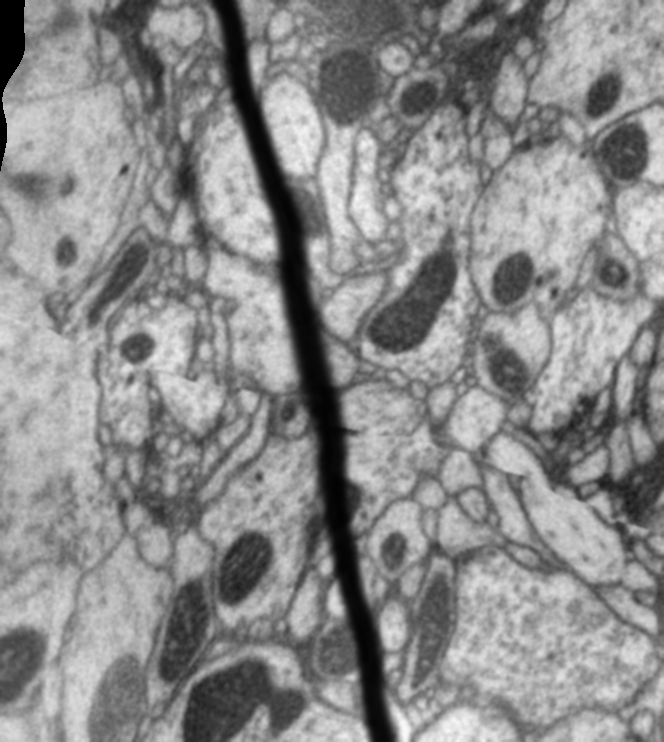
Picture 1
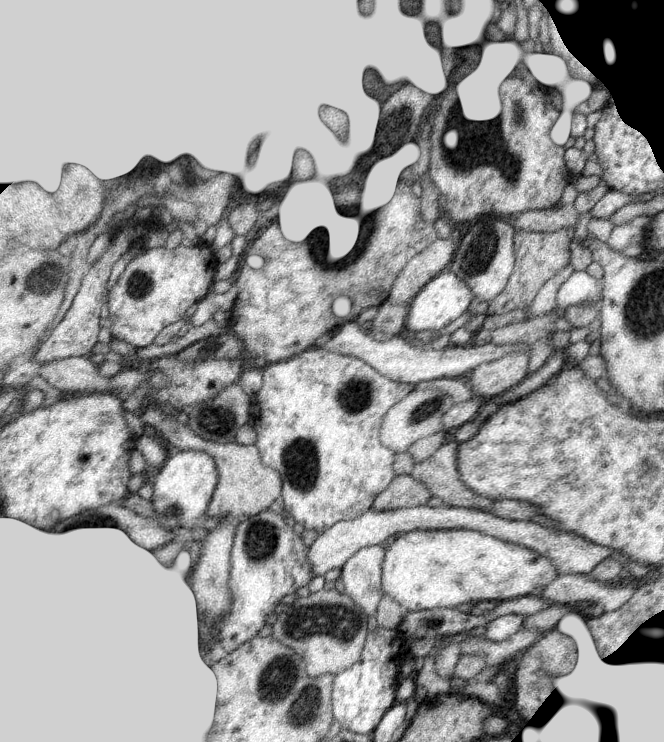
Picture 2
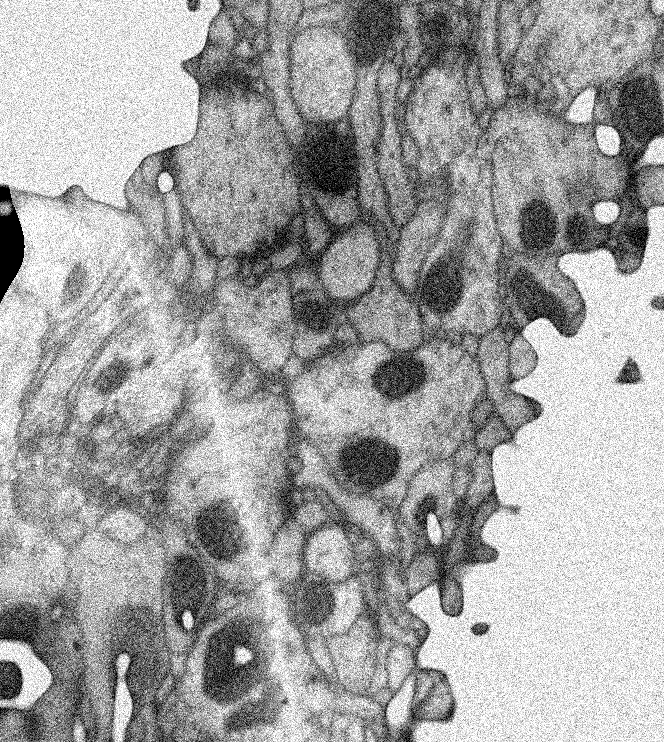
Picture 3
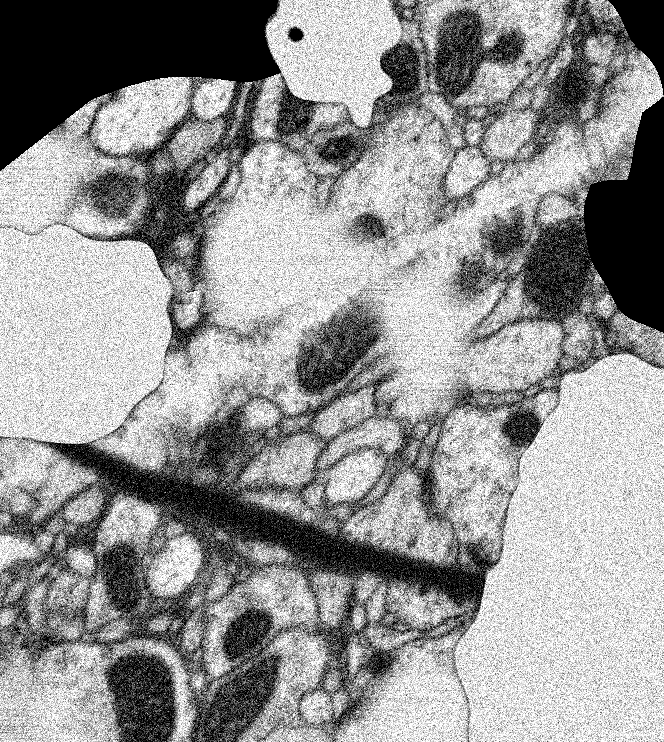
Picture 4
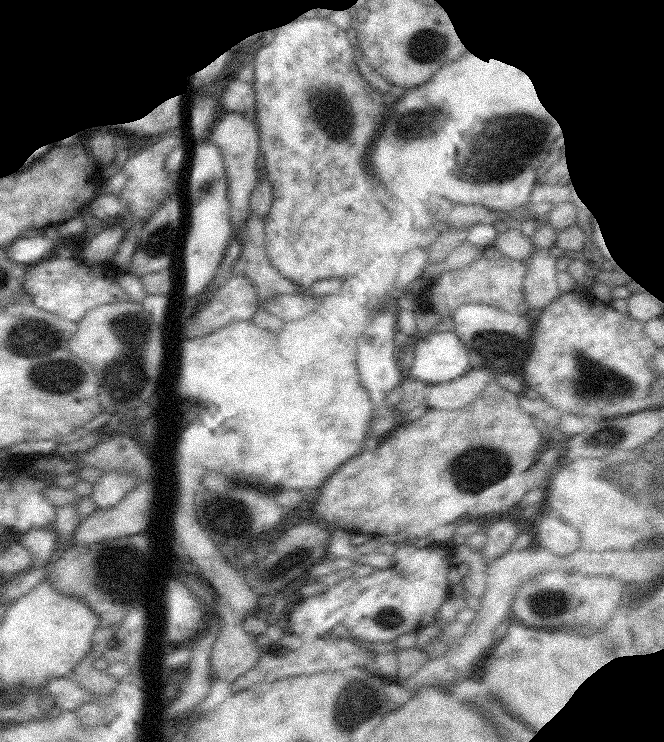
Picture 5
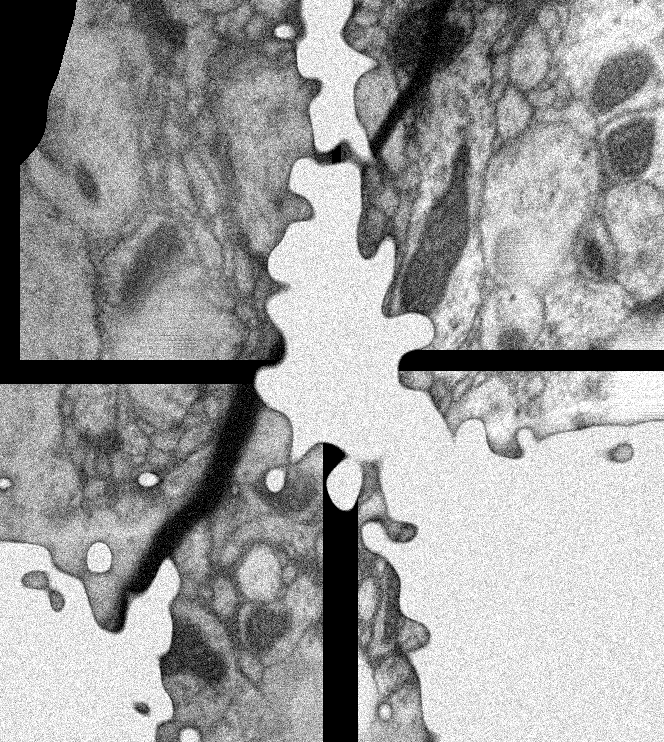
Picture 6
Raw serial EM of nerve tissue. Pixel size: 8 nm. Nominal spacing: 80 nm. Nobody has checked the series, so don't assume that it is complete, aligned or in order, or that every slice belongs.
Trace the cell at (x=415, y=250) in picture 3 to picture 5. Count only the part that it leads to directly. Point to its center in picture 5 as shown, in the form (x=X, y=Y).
(x=120, y=451)

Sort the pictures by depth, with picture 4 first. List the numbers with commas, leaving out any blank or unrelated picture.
4, 6, 1, 3, 2, 5

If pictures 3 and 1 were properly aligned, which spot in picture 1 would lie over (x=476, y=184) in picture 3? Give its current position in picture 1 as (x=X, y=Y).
(x=453, y=251)

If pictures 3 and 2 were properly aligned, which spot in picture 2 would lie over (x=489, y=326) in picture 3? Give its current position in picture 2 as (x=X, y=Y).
(x=313, y=559)

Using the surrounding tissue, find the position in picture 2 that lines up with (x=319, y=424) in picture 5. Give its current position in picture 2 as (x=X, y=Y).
(x=330, y=390)

